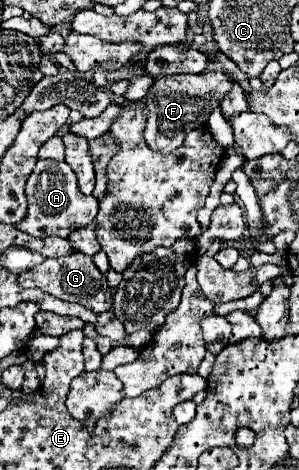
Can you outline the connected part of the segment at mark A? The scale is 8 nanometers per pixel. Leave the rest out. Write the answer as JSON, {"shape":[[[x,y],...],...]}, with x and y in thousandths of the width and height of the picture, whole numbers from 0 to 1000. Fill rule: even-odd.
{"shape":[[[194,340],[120,345],[87,387],[87,421],[94,421],[94,451],[54,477],[54,485],[114,506],[154,506],[154,502],[227,506],[241,489],[314,472],[328,451],[328,426],[314,417],[281,417],[261,404],[261,383],[247,374],[247,362],[221,345],[194,345]]]}

